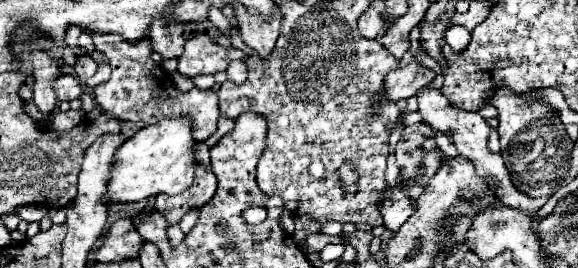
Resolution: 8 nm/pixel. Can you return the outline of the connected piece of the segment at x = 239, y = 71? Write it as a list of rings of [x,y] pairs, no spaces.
[[[232,61],[228,65],[228,79],[236,85],[242,85],[246,81],[246,63],[244,61]]]

